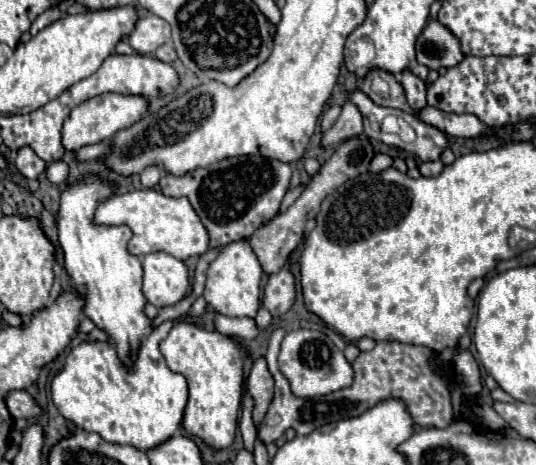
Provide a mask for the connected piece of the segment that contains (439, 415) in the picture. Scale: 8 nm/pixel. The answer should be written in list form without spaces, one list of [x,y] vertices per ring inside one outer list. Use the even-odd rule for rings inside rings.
[[[274,329],[270,335],[270,345],[268,345],[268,369],[274,375],[276,381],[276,391],[274,391],[274,399],[268,407],[266,417],[262,419],[262,423],[256,427],[256,437],[268,445],[274,443],[286,429],[294,429],[298,435],[308,435],[314,429],[332,423],[332,421],[340,421],[340,419],[348,419],[348,417],[358,417],[362,415],[366,409],[370,409],[372,405],[376,405],[380,399],[384,397],[400,397],[408,403],[408,411],[414,417],[414,423],[420,427],[448,427],[452,423],[452,403],[450,403],[450,391],[448,391],[448,383],[446,383],[446,375],[434,373],[430,369],[430,357],[436,357],[436,353],[428,347],[416,347],[416,345],[404,345],[404,343],[388,343],[388,341],[380,341],[376,343],[376,347],[372,351],[360,353],[356,357],[356,361],[352,363],[354,369],[354,383],[350,387],[344,387],[336,393],[330,393],[326,397],[316,397],[316,399],[300,399],[296,395],[292,395],[288,381],[284,379],[284,375],[278,371],[278,353],[280,353],[280,343],[284,339],[286,331],[284,329]],[[396,375],[400,377],[400,385],[402,389],[396,389]]]

